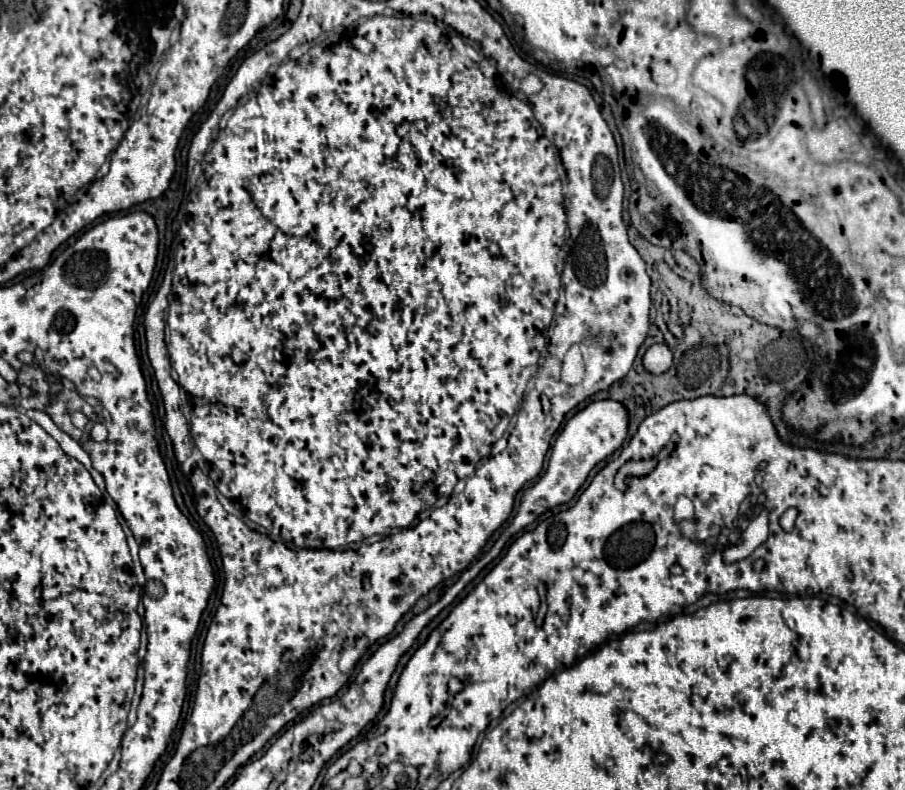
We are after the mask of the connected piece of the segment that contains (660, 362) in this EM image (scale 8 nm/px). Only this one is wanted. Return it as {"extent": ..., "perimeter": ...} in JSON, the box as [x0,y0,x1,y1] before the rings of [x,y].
{"extent":[643,345,673,375],"perimeter":[[[653,345],[647,349],[647,353],[643,357],[645,369],[655,371],[657,375],[665,373],[671,367],[671,363],[673,363],[673,359],[671,359],[671,351],[667,345]]]}

